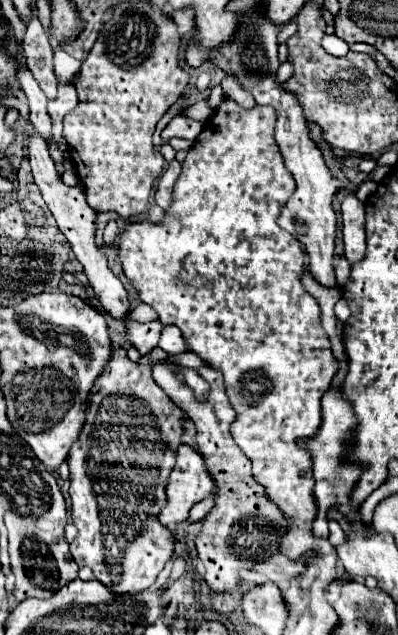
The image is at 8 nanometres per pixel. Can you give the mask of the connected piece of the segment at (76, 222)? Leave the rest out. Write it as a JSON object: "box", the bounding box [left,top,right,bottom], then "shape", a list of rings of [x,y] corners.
{"box":[25,124,131,318],"shape":[[[27,124],[25,134],[29,134],[29,160],[31,160],[31,172],[35,178],[35,184],[39,186],[43,200],[47,202],[49,210],[53,212],[59,230],[65,234],[65,238],[69,240],[77,260],[83,264],[83,272],[87,274],[89,284],[95,288],[97,298],[101,302],[101,306],[115,318],[123,318],[131,308],[129,308],[129,300],[127,300],[127,290],[121,284],[121,280],[109,270],[107,266],[107,256],[101,252],[101,248],[95,244],[95,230],[97,230],[97,212],[91,210],[91,206],[87,206],[85,200],[85,192],[79,186],[65,186],[65,182],[61,180],[61,176],[57,174],[55,162],[49,154],[49,146],[43,142],[43,138],[39,138],[39,134],[33,130],[31,124]]]}

